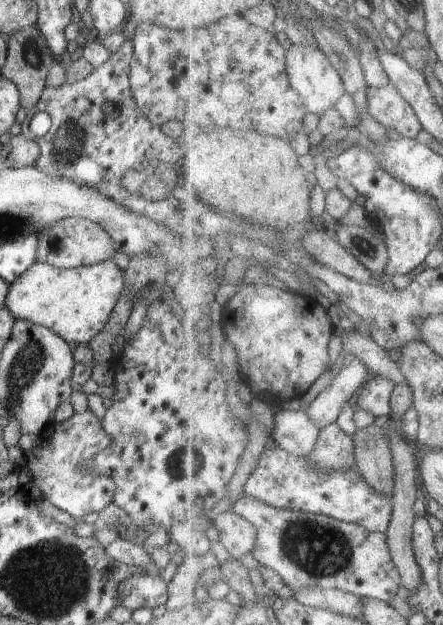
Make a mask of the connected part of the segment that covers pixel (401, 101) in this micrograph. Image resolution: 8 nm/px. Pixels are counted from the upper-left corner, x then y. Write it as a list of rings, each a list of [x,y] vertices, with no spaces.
[[[394,82],[370,90],[370,112],[393,133],[400,132],[404,137],[416,139],[426,129],[412,103]]]

